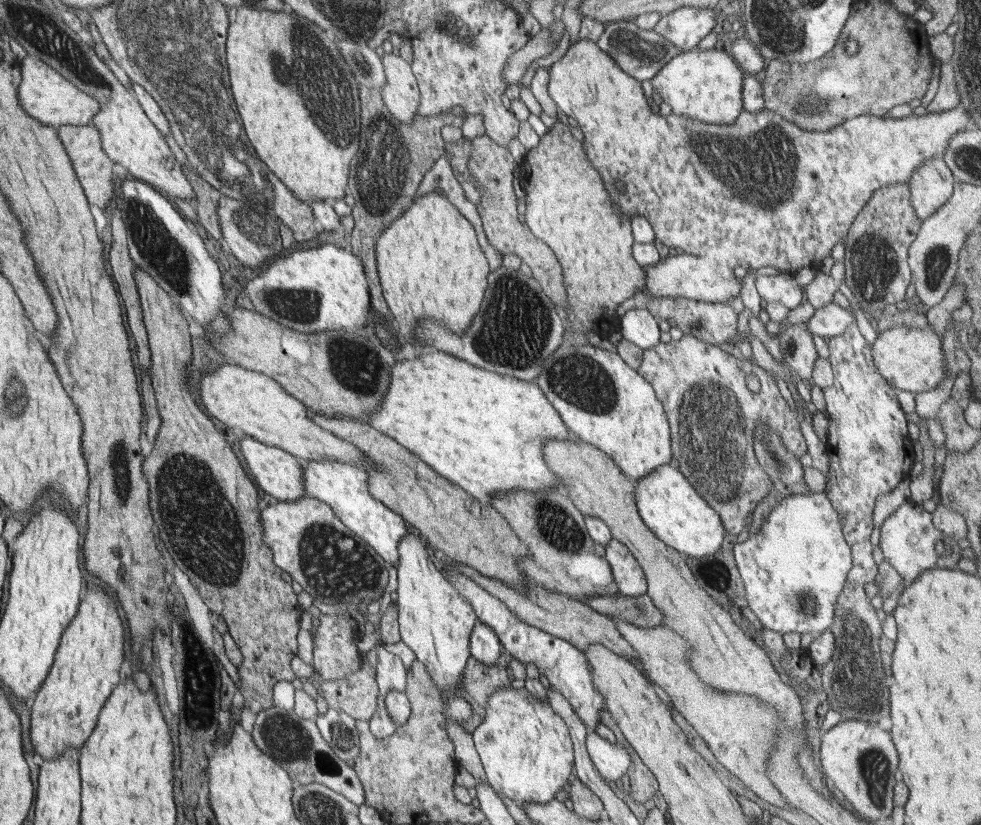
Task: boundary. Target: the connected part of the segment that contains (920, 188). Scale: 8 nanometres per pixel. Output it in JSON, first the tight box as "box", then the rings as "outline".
{"box":[908,157,956,221],"outline":[[[942,157],[919,166],[908,182],[911,205],[920,221],[936,213],[952,196],[956,178]]]}

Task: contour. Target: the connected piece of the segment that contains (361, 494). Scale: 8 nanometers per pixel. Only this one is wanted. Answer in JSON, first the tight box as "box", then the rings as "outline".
{"box":[302,459,412,568],"outline":[[[328,459],[302,462],[302,467],[304,467],[306,479],[306,494],[328,504],[333,513],[354,534],[372,546],[388,566],[397,568],[398,558],[400,558],[397,544],[412,528],[399,514],[390,510],[383,502],[368,492],[369,473],[357,466]]]}

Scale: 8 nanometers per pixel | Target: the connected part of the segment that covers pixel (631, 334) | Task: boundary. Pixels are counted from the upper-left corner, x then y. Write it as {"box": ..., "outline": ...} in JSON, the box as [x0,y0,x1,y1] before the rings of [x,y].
{"box":[620,309,660,350],"outline":[[[631,309],[620,318],[623,337],[643,350],[660,343],[659,320],[648,309]]]}

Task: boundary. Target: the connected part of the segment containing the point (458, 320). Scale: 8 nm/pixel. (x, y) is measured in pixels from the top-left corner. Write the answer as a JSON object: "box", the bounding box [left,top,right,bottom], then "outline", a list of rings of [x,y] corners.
{"box":[375,191,490,345],"outline":[[[432,191],[414,199],[406,213],[379,236],[375,257],[383,295],[392,313],[392,322],[398,324],[403,342],[420,345],[415,340],[415,328],[424,319],[440,321],[456,335],[462,334],[472,324],[485,297],[490,269],[472,224],[460,214],[446,195]]]}

